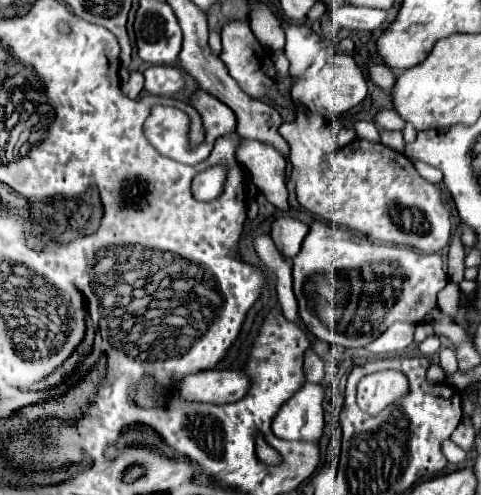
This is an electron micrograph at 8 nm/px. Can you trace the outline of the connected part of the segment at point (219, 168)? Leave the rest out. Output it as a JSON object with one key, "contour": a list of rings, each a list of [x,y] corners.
{"contour":[[[215,165],[209,167],[207,171],[199,173],[193,183],[191,183],[191,191],[193,197],[197,201],[213,201],[223,193],[225,181],[227,181],[227,165]]]}

